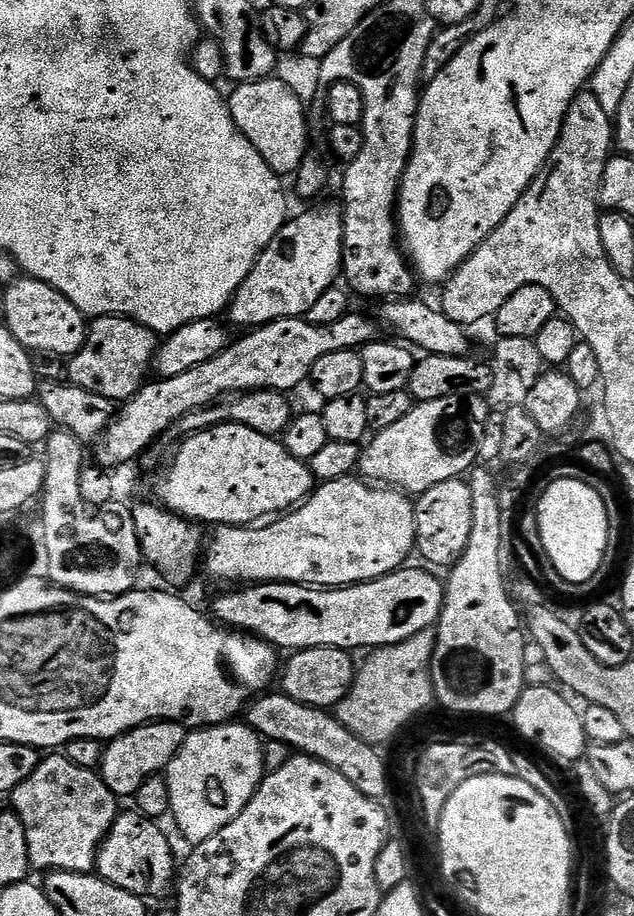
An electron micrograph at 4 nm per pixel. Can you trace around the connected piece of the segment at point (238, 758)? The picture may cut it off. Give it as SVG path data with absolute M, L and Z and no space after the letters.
M244 722L215 724L213 728L198 728L185 735L184 745L168 763L166 779L170 786L171 819L176 819L176 824L180 827L181 834L189 840L189 845L206 842L206 838L218 834L222 826L226 826L234 818L238 818L238 814L242 814L242 810L256 793L256 787L266 775L264 746L265 741L262 737Z

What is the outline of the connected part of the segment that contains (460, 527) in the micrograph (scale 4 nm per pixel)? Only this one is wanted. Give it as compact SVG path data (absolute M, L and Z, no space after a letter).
M467 479L438 482L430 490L419 493L416 506L416 546L415 551L425 560L425 565L433 569L451 569L466 554L470 543L470 532L474 530L474 498L470 494Z

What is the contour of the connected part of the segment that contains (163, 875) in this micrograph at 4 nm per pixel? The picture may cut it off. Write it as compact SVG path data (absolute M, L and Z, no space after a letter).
M135 810L121 811L96 855L95 871L99 876L135 896L151 898L162 895L168 887L169 891L178 876L178 856L176 860L167 834L156 824L153 817Z

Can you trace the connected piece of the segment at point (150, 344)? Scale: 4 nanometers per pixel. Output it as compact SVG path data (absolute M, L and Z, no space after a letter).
M97 316L91 321L84 348L67 357L67 383L102 394L102 398L110 398L114 402L127 402L149 383L148 371L153 371L157 349L157 333L137 320L126 316Z

